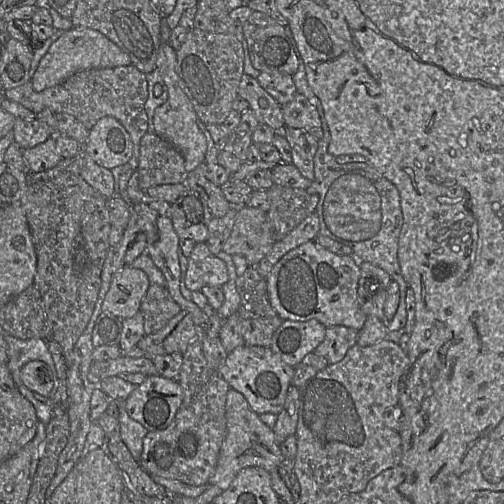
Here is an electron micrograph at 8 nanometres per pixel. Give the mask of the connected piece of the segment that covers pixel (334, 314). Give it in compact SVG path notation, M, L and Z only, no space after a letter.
M308 241L285 254L266 277L267 296L270 305L284 321L318 320L325 327L346 326L360 331L367 319L359 304L359 261L353 256L340 256Z

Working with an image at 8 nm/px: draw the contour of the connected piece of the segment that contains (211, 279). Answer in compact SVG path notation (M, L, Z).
M205 242L196 243L187 260L185 285L190 291L222 287L228 281L225 263L209 251Z

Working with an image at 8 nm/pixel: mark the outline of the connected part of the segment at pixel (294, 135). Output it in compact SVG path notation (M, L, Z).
M285 127L281 132L288 140L292 164L301 175L311 182L314 180L314 156L318 148L318 140L306 131Z

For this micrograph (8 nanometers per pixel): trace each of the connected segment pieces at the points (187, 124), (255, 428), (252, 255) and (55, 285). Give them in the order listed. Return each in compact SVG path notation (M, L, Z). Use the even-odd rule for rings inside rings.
M168 42L161 43L156 70L160 72L168 89L168 100L155 110L153 122L155 134L171 143L183 155L185 169L189 173L204 162L207 143L197 124L193 106L181 88L181 80L177 74L176 52Z
M231 387L226 398L226 424L226 435L219 450L215 472L209 480L210 485L215 485L225 491L243 468L261 467L271 472L283 462L284 457L273 429L260 420L259 415L251 409L244 395Z
M244 205L237 209L232 231L222 250L229 255L241 255L249 266L257 266L274 243L265 211Z
M62 158L58 165L52 169L43 172L27 174L25 191L19 201L19 204L26 215L37 256L37 266L34 275L33 285L40 293L43 303L43 310L51 327L51 338L59 344L59 346L61 347L62 355L64 359L67 360L68 354L72 351L78 338L81 336L86 326L88 325L98 299L98 293L101 286L102 266L110 250L108 236L111 228L111 223L109 213L107 211L107 199L105 199L82 178L75 158Z

